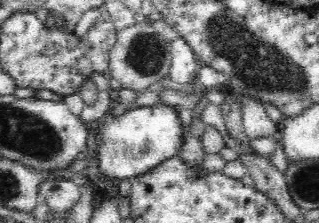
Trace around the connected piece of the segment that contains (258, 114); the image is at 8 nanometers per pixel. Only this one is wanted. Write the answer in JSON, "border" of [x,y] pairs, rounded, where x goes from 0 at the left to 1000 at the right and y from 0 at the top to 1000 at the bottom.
{"border":[[[777,430],[743,448],[755,466],[762,583],[781,619],[837,619],[862,601],[871,561],[843,529],[821,457]]]}

